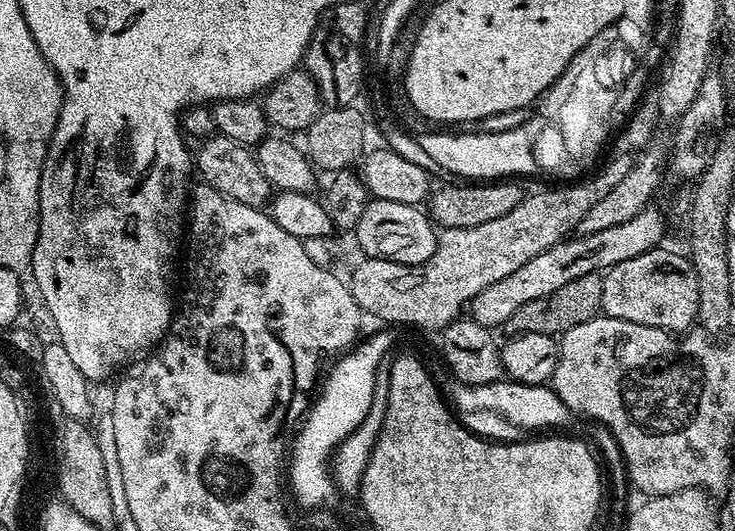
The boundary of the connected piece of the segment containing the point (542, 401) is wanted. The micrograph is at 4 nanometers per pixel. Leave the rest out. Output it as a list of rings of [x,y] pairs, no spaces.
[[[501,378],[489,384],[464,384],[458,379],[453,379],[451,383],[447,395],[451,403],[464,414],[470,411],[494,411],[523,430],[529,430],[529,428],[560,430],[563,429],[560,428],[563,424],[574,420],[574,413],[566,407],[562,398],[558,398],[558,394],[552,391],[551,387],[543,384],[518,384],[507,378]]]

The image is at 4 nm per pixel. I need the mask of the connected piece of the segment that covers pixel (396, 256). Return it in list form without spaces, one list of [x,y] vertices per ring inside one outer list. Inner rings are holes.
[[[369,199],[362,219],[354,229],[365,257],[373,260],[393,260],[399,264],[421,264],[430,259],[436,249],[438,232],[423,207],[406,202]]]

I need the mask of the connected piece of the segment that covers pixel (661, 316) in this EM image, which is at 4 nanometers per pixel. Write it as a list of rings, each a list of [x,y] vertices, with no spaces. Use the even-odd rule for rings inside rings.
[[[664,246],[651,248],[638,258],[626,258],[603,273],[600,312],[610,318],[654,326],[673,334],[683,334],[697,323],[699,314],[698,274],[687,255],[667,252]]]

